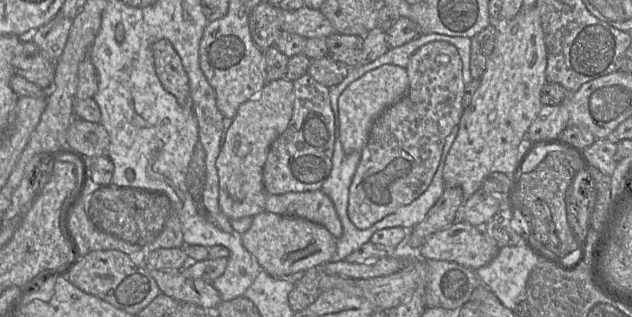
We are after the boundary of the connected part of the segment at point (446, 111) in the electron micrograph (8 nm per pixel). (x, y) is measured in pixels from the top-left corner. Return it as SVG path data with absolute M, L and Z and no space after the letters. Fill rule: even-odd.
M432 41L421 46L409 59L406 71L409 90L374 121L368 141L349 188L348 217L365 230L417 199L429 187L440 163L446 138L463 114L463 62L457 48L446 41Z

